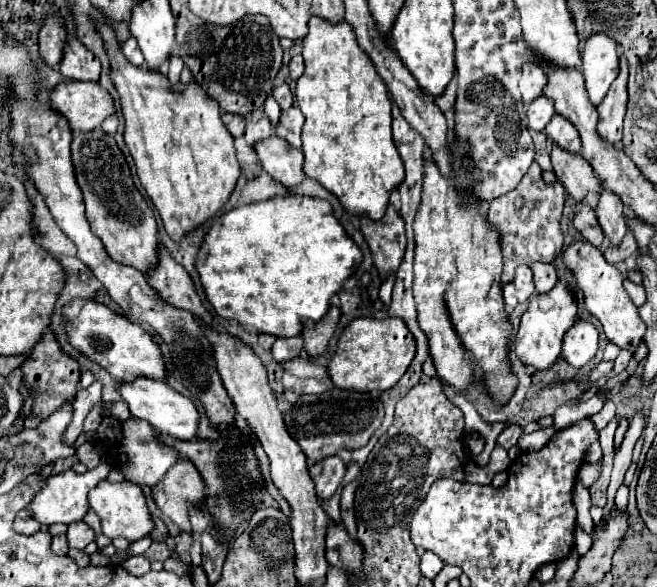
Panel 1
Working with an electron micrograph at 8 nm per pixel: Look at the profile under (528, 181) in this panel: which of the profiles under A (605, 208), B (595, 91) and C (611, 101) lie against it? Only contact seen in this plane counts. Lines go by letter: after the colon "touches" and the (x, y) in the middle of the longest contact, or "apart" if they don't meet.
A: apart
B: apart
C: apart

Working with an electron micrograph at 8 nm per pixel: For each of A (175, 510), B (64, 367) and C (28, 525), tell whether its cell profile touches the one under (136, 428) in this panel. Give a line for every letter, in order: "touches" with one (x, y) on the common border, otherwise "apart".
A: touches (165, 473)
B: apart
C: apart

